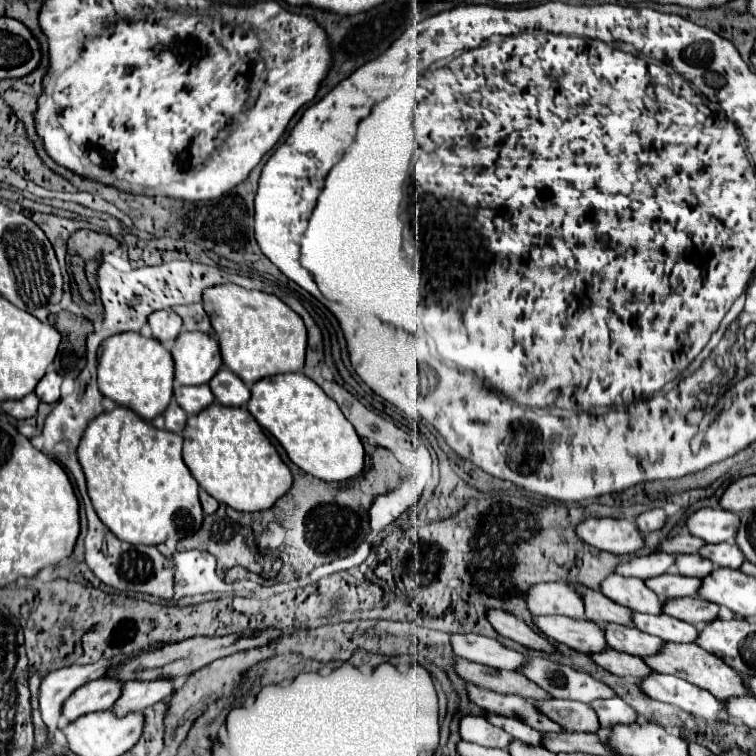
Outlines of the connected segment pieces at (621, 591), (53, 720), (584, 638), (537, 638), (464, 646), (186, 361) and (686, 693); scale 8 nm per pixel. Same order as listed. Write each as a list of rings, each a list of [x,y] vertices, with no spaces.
[[[610,575],[602,581],[602,593],[616,601],[618,605],[630,607],[636,613],[650,613],[660,615],[664,607],[664,599],[660,599],[654,591],[650,591],[644,583],[644,579],[636,577],[622,577],[622,575]]]
[[[126,655],[112,657],[110,661],[98,661],[98,663],[92,663],[92,665],[62,667],[62,669],[56,669],[56,671],[48,671],[48,675],[44,675],[44,679],[40,681],[38,701],[40,701],[42,719],[48,725],[50,733],[54,733],[58,729],[60,707],[62,707],[64,699],[68,699],[68,695],[76,687],[80,687],[82,683],[102,679],[104,669],[108,669],[112,663],[118,665],[122,659],[126,659]]]
[[[560,615],[534,617],[534,623],[548,639],[568,645],[570,649],[576,649],[588,655],[608,649],[608,643],[604,639],[604,629],[598,623],[592,623],[586,619],[560,617]]]
[[[488,609],[488,621],[502,637],[508,637],[528,649],[542,651],[542,653],[554,653],[554,655],[558,653],[558,649],[544,635],[540,635],[538,631],[534,631],[530,625],[526,625],[522,619],[514,617],[508,611]]]
[[[472,633],[452,635],[452,647],[458,657],[474,661],[474,663],[482,663],[486,667],[494,667],[494,669],[520,671],[526,659],[522,653],[510,651],[490,637],[480,637]]]
[[[180,333],[172,357],[176,363],[176,381],[182,385],[208,383],[222,367],[218,339],[208,333]]]
[[[652,673],[650,677],[642,679],[640,687],[644,689],[648,697],[662,701],[662,703],[676,705],[682,711],[694,717],[700,717],[708,723],[726,719],[726,703],[722,699],[716,699],[706,689],[686,683],[684,679],[678,679],[674,675]]]

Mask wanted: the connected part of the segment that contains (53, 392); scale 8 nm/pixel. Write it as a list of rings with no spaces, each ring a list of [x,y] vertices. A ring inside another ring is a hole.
[[[50,369],[36,387],[36,395],[40,397],[40,401],[56,403],[60,399],[60,383],[62,383],[62,377],[54,369]]]

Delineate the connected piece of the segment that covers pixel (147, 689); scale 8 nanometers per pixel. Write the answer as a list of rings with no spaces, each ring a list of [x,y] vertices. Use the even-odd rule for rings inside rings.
[[[154,679],[154,681],[126,681],[124,695],[116,699],[110,707],[116,715],[128,715],[132,711],[144,711],[146,707],[170,699],[176,691],[176,681],[172,679]]]

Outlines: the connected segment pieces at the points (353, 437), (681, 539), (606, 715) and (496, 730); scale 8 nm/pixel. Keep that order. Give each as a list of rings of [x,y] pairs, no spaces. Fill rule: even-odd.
[[[302,371],[272,375],[272,377],[264,377],[264,379],[256,381],[252,385],[252,397],[250,397],[246,409],[254,415],[254,419],[266,431],[270,431],[282,443],[282,447],[286,449],[290,461],[296,463],[302,471],[314,475],[316,479],[322,479],[322,481],[346,481],[346,479],[356,477],[364,469],[364,455],[366,453],[364,453],[360,437],[356,435],[356,429],[344,417],[338,403],[334,399],[330,399],[328,395],[324,395],[324,391],[312,379],[308,379]]]
[[[676,535],[676,537],[670,537],[666,539],[662,545],[660,545],[660,551],[668,551],[668,553],[698,553],[700,547],[704,547],[704,539],[698,539],[694,535]]]
[[[604,699],[604,701],[594,701],[592,707],[596,709],[596,715],[600,719],[602,729],[612,729],[618,723],[630,725],[636,721],[636,713],[630,705],[626,705],[622,699]]]
[[[466,715],[460,721],[460,735],[464,741],[484,747],[508,749],[508,745],[512,743],[512,735],[508,735],[504,729],[488,723],[486,717],[474,717],[474,715]]]

